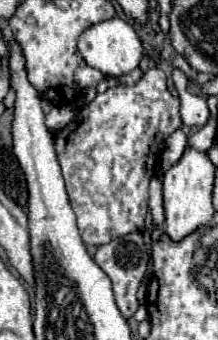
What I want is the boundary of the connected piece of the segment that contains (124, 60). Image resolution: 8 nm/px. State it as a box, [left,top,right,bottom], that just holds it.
[78,16,144,76]

